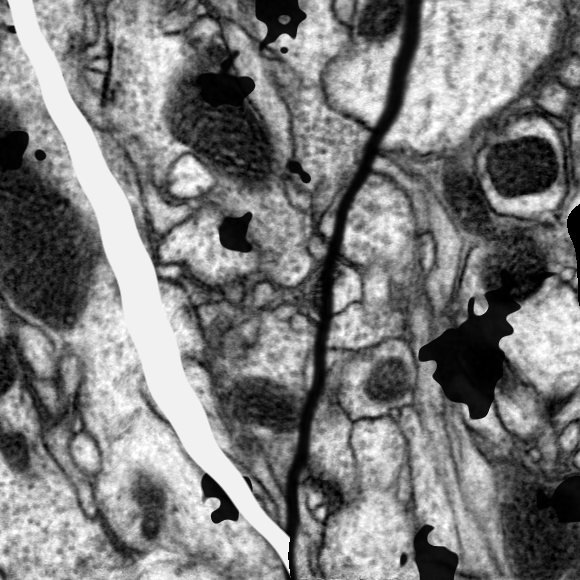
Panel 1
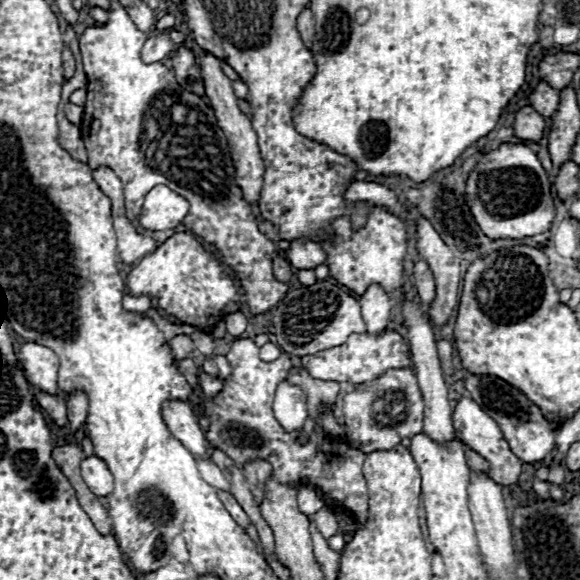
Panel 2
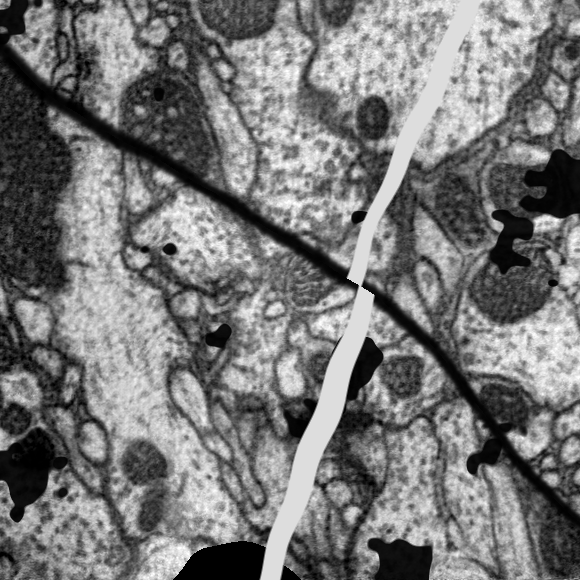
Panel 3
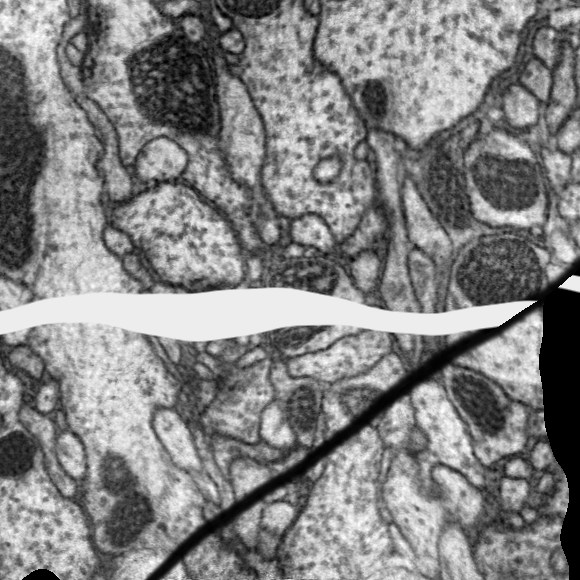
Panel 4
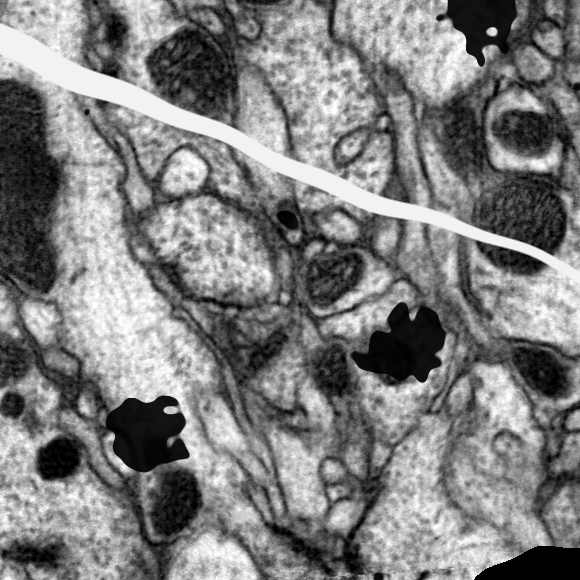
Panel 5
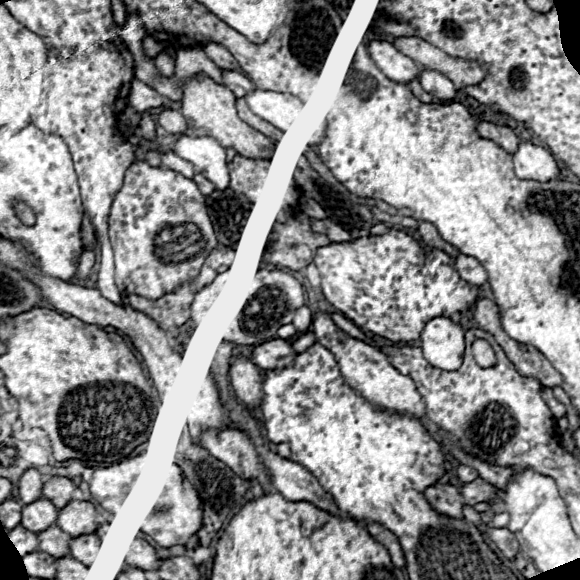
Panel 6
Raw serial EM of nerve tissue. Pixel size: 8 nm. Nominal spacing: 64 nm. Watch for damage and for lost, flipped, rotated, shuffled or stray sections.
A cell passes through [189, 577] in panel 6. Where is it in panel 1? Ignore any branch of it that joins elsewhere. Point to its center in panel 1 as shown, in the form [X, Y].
[554, 97]

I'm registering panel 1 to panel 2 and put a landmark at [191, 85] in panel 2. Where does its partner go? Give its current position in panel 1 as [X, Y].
[217, 57]

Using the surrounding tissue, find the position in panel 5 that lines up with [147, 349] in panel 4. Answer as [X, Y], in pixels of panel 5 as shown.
[179, 327]

